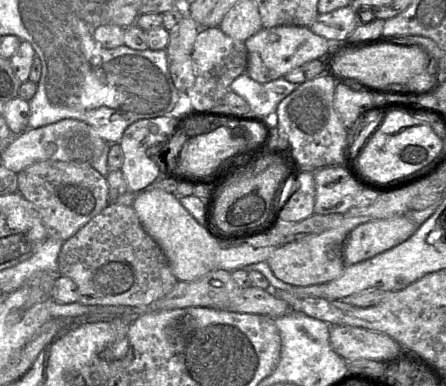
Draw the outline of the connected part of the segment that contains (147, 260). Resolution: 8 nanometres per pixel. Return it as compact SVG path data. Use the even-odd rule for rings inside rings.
M109 203L64 241L57 271L76 284L77 302L87 306L113 306L107 307L107 311L119 316L147 308L168 294L178 282L163 250L145 231L132 206L117 203Z

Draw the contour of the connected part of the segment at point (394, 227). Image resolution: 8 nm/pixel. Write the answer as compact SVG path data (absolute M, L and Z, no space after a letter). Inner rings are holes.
M406 214L358 225L349 233L344 243L345 266L370 259L401 244L419 226Z

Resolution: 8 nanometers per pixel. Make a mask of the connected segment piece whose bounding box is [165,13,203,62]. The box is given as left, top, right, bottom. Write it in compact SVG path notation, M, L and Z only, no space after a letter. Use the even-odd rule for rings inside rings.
M189 14L184 17L170 33L170 40L165 49L169 62L182 62L190 58L198 33L203 27Z

